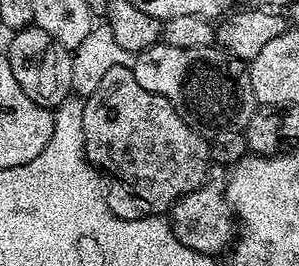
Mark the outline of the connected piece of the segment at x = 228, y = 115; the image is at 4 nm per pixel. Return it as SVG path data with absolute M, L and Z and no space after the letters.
M162 40L154 46L145 48L136 53L133 60L133 69L137 76L137 84L141 88L149 88L157 96L165 96L169 104L193 128L204 136L214 136L221 132L244 132L249 120L253 120L257 103L253 96L253 84L249 78L249 66L242 58L233 58L219 49L218 45L206 46L205 48L173 48Z

